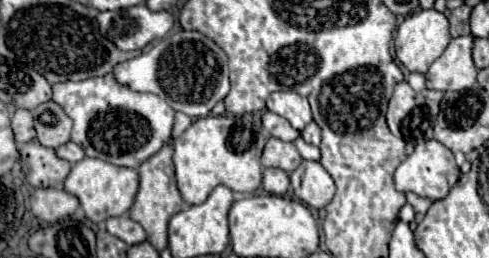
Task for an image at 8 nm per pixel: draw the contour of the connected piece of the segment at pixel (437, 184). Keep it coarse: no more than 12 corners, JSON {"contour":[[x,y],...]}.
{"contour":[[419,143],[397,167],[395,187],[437,201],[459,181],[453,153]]}

